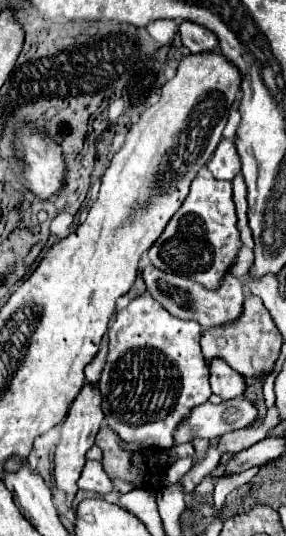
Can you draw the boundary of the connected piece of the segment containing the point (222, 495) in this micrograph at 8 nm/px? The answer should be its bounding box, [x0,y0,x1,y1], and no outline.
[214,466,260,511]

